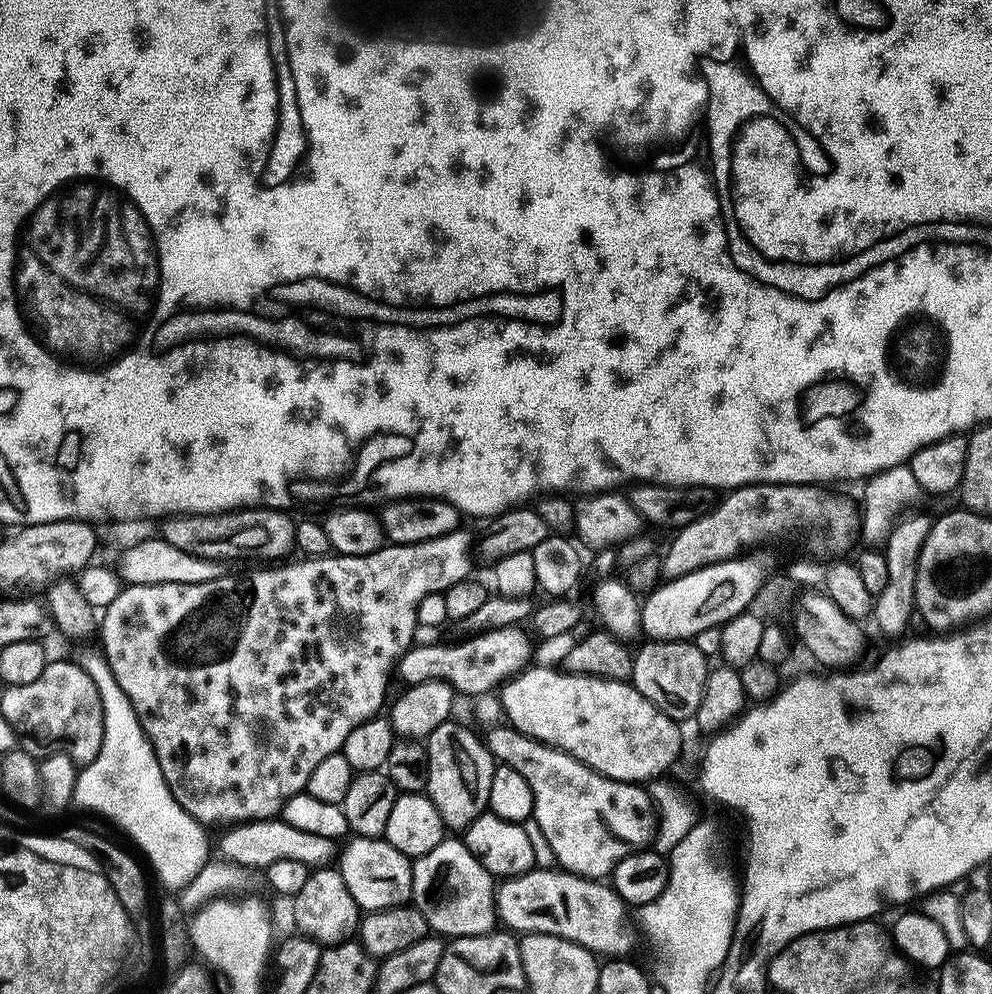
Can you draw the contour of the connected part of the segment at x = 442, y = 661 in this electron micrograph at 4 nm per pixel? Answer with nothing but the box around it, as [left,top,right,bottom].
[398,626,533,698]

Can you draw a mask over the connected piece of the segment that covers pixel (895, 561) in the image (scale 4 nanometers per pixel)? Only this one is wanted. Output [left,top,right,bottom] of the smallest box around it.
[871,516,933,637]

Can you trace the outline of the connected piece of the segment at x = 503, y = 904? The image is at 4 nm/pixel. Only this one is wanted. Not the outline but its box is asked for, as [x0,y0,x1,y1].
[495,870,628,957]

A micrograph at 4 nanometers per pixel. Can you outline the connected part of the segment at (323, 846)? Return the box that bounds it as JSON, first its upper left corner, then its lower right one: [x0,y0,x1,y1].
[220,818,337,869]

